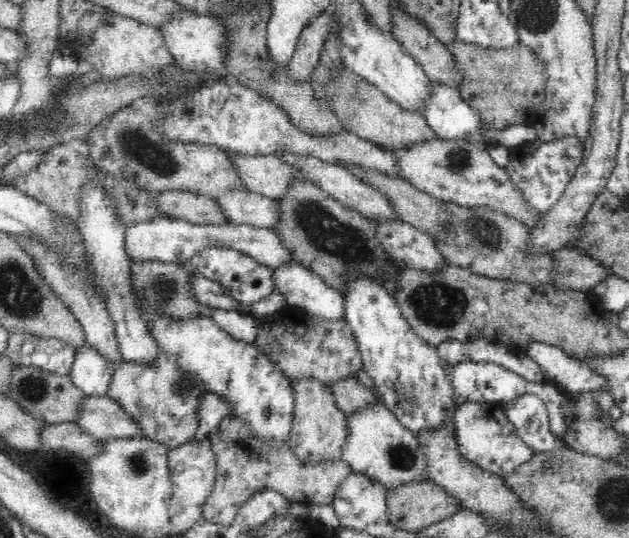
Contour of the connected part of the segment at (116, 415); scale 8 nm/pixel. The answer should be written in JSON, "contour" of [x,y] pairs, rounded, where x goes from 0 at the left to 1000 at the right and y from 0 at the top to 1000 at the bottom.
{"contour":[[[170,734],[137,736],[126,757],[119,784],[159,818],[208,814],[224,809],[223,796],[197,758]]]}

